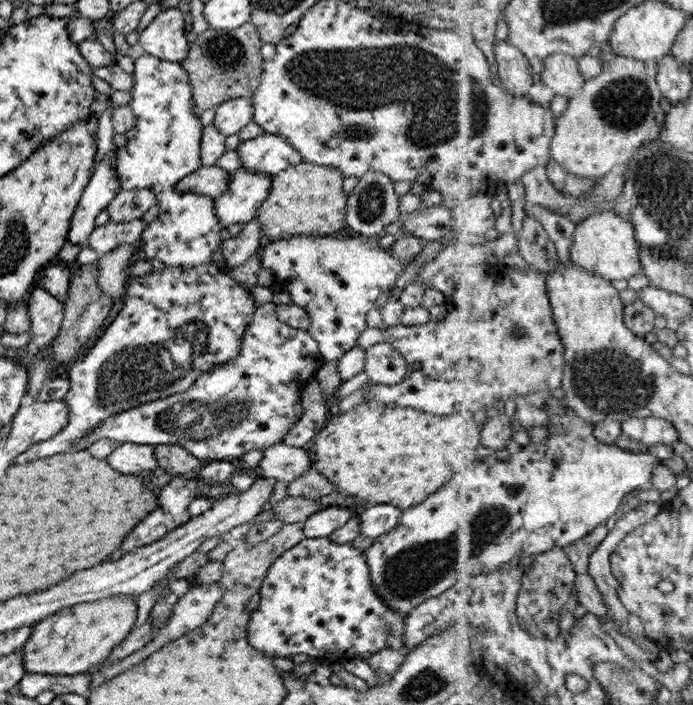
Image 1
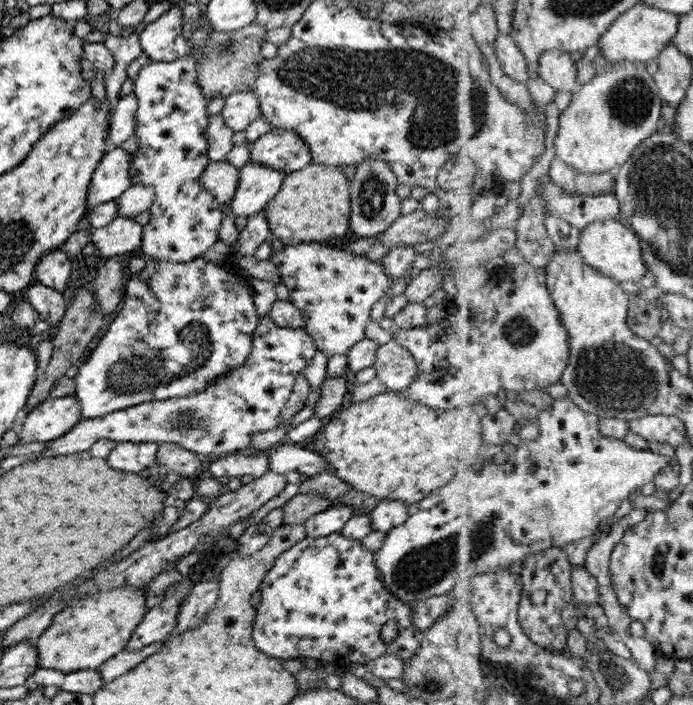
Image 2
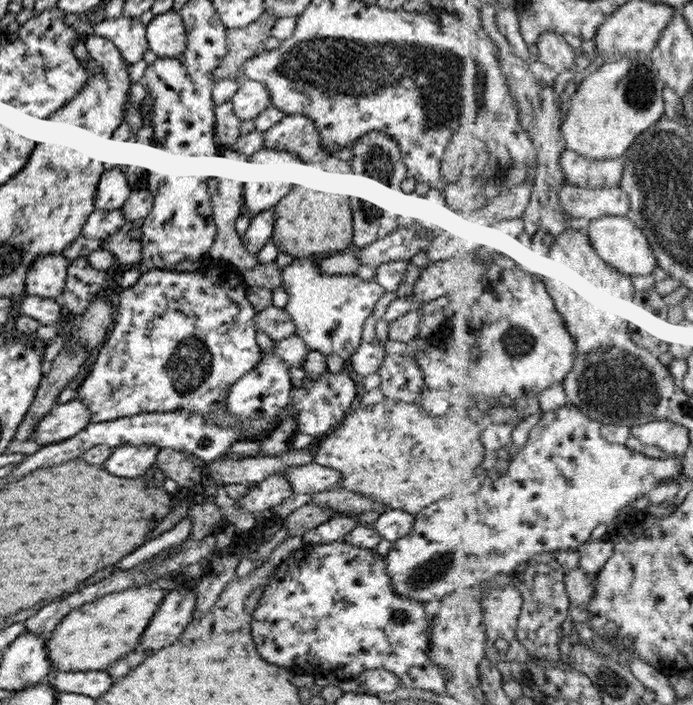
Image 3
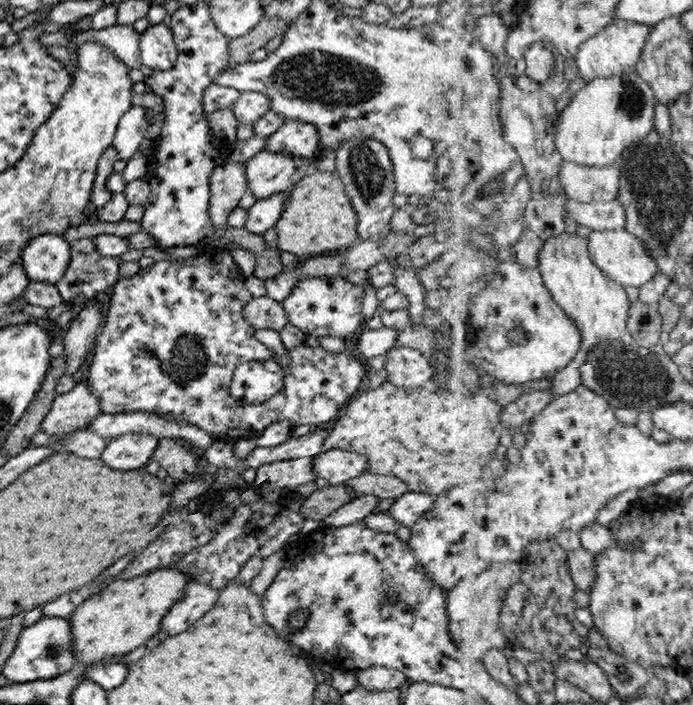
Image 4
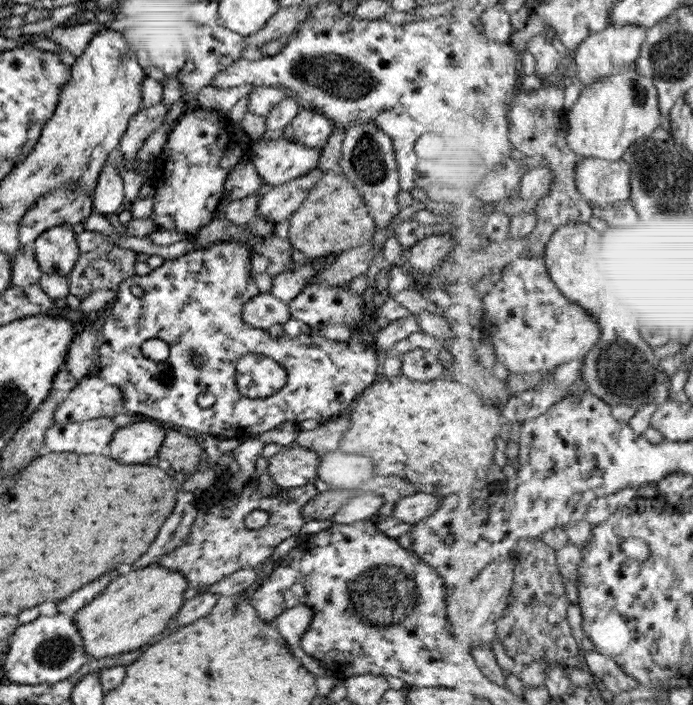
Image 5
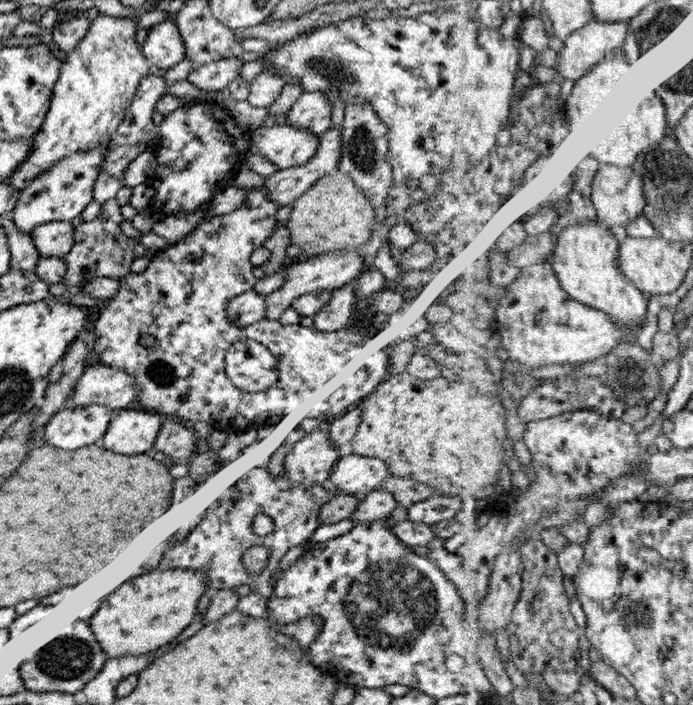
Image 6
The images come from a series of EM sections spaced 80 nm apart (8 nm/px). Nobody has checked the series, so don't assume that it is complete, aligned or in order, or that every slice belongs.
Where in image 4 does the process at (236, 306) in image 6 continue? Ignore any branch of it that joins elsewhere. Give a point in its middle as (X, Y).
(262, 313)

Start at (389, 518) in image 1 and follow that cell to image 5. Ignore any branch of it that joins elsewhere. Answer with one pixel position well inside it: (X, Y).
(416, 507)

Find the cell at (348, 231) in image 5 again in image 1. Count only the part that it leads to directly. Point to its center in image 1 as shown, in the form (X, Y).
(307, 200)

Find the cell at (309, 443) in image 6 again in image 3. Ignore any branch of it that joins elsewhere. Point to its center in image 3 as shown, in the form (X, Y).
(272, 491)

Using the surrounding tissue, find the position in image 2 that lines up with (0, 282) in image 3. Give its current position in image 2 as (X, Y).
(4, 268)

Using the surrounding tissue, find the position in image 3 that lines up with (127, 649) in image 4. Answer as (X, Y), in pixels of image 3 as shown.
(119, 657)

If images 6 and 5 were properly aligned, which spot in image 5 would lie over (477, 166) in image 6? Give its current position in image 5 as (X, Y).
(481, 170)

